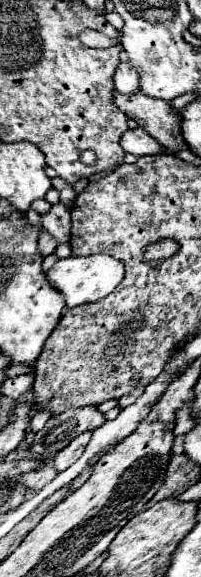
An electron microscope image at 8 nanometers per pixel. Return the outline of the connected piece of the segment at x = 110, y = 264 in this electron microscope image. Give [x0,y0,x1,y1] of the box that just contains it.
[46,254,124,308]

